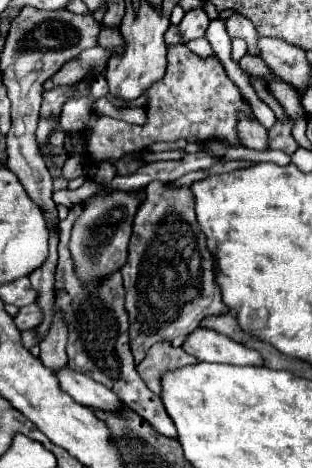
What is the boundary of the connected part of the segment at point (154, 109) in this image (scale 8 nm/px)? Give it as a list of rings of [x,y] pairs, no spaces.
[[[173,44],[167,48],[167,72],[161,80],[157,80],[147,92],[145,96],[147,100],[147,122],[143,126],[135,126],[135,124],[127,124],[109,116],[91,116],[89,124],[87,124],[87,148],[89,154],[95,160],[107,160],[107,158],[121,158],[123,154],[129,152],[139,152],[145,150],[147,146],[151,146],[153,142],[173,142],[173,140],[187,140],[187,142],[207,142],[207,140],[223,140],[231,146],[241,146],[239,134],[237,134],[237,114],[245,112],[247,116],[253,116],[253,110],[249,106],[249,102],[245,100],[245,96],[241,94],[241,90],[237,88],[237,84],[227,76],[223,64],[219,62],[219,58],[215,56],[207,56],[201,58],[197,54],[193,54],[185,44]]]

